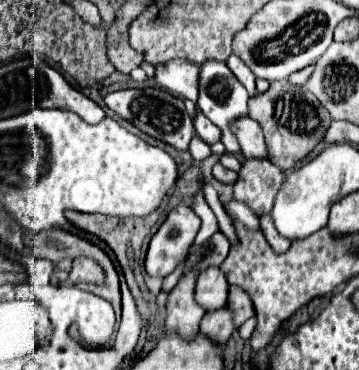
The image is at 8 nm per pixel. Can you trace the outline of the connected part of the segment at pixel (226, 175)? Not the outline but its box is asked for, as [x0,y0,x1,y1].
[212,163,238,183]

